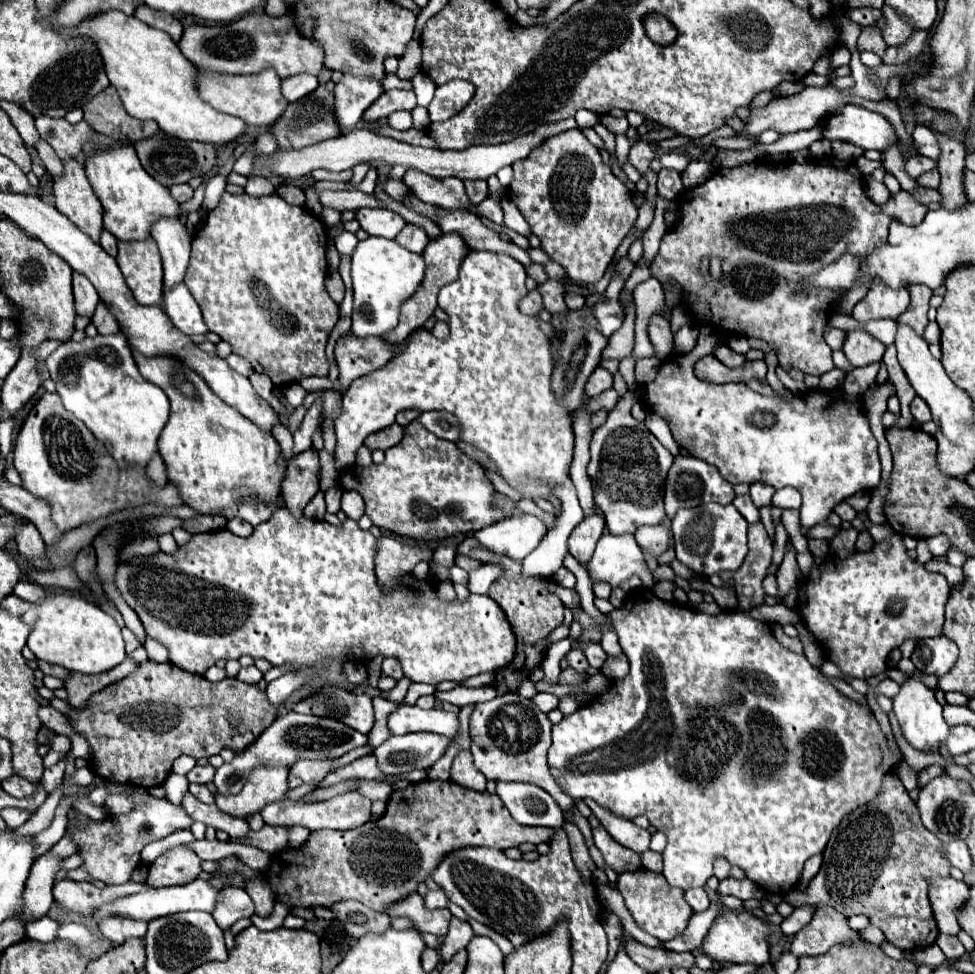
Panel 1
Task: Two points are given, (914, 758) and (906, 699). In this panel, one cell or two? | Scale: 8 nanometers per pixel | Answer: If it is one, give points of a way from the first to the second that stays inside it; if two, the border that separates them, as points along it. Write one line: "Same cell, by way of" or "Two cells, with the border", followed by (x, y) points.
Two cells, with the border (893, 713), (897, 716), (897, 722), (899, 722), (901, 732), (903, 732), (903, 738), (915, 750), (919, 750), (922, 753), (937, 752)

